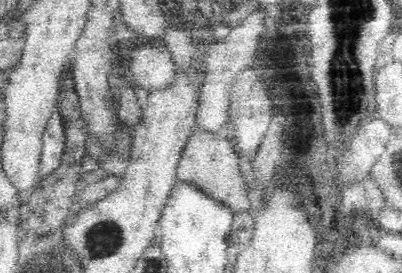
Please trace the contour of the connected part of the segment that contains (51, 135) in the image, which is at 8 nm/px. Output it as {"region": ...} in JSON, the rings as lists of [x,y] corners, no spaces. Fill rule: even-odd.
{"region":[[[57,110],[53,111],[47,119],[47,126],[42,132],[41,140],[39,178],[43,179],[59,169],[62,154],[64,153],[65,137]]]}

